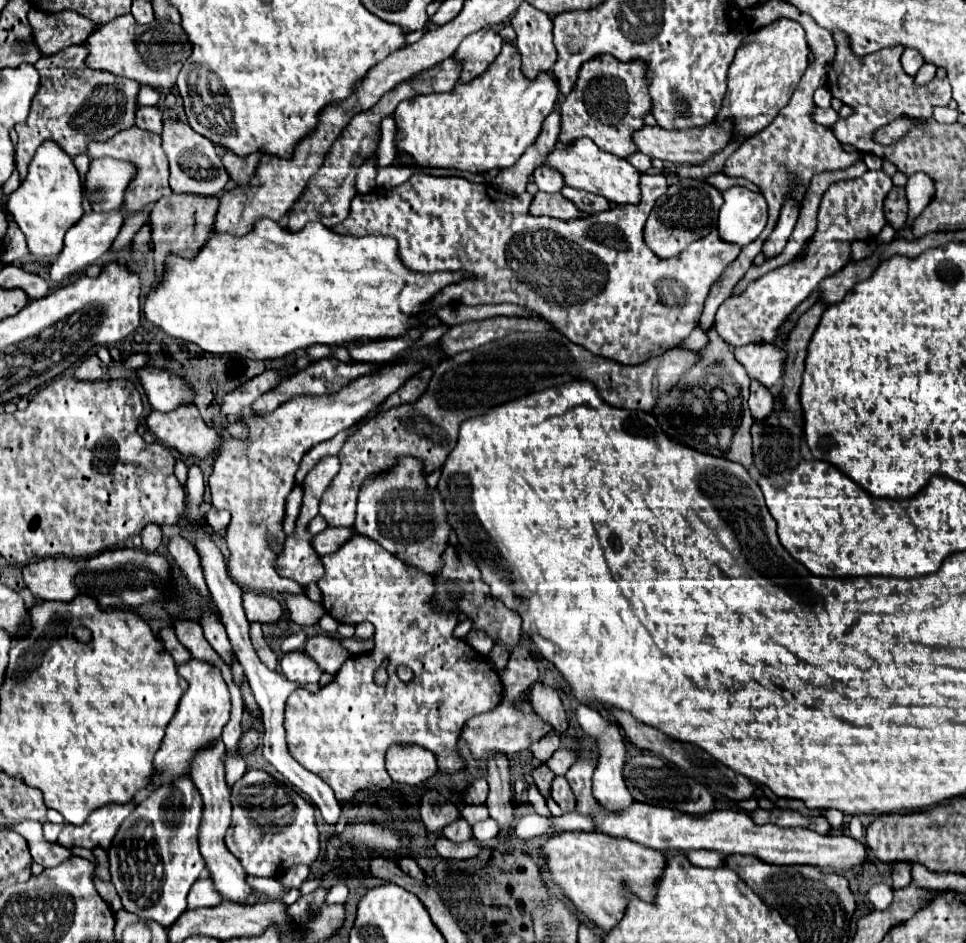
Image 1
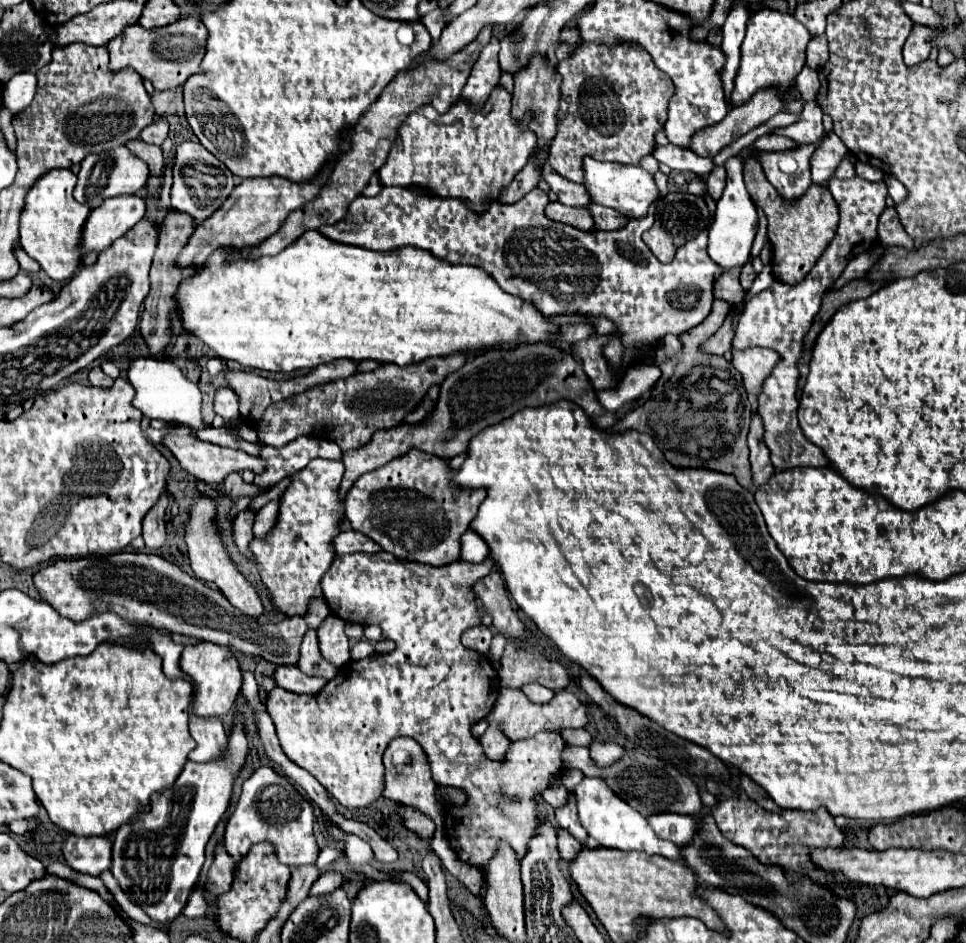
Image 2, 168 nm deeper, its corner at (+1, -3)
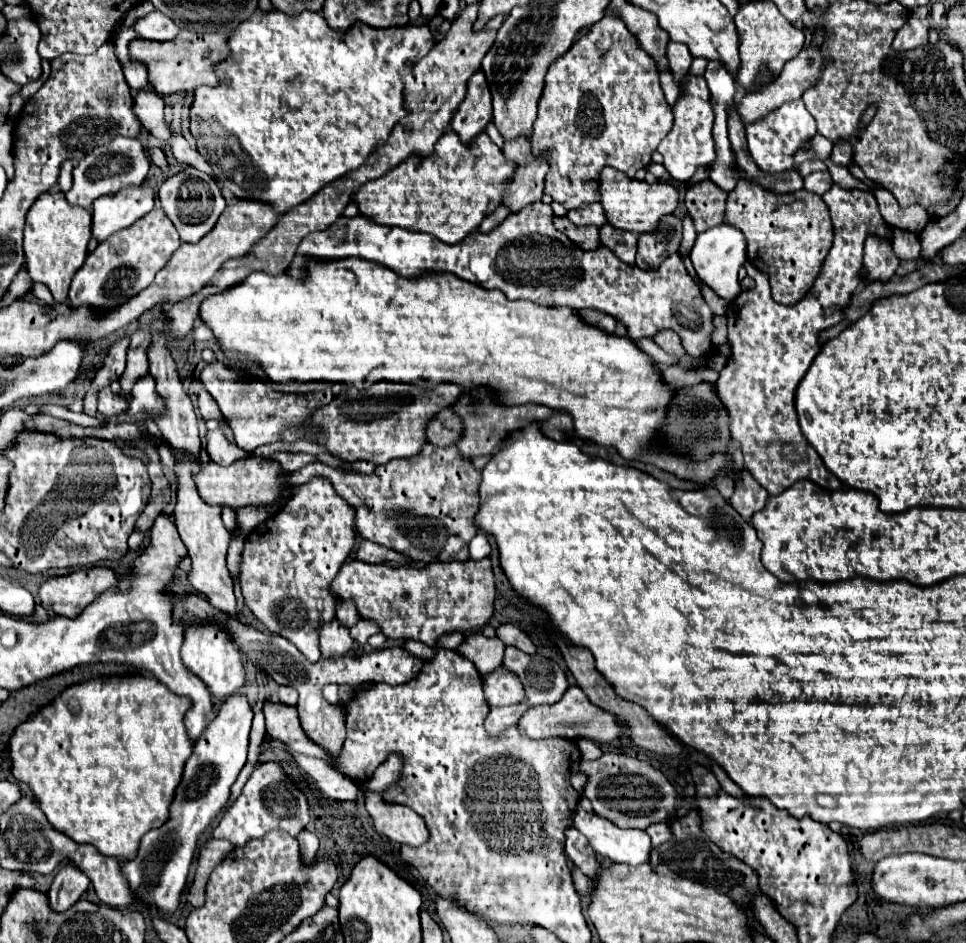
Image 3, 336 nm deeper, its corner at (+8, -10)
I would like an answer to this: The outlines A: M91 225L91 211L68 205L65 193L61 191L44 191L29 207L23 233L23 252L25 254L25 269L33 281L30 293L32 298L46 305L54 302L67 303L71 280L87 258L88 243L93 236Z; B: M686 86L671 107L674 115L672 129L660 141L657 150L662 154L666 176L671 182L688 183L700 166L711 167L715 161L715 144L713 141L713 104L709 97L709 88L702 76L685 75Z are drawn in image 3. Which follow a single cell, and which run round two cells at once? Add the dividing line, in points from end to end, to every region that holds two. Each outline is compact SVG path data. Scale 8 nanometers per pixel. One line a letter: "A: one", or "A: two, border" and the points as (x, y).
A: two, border (33, 281), (43, 283), (55, 301)
B: one

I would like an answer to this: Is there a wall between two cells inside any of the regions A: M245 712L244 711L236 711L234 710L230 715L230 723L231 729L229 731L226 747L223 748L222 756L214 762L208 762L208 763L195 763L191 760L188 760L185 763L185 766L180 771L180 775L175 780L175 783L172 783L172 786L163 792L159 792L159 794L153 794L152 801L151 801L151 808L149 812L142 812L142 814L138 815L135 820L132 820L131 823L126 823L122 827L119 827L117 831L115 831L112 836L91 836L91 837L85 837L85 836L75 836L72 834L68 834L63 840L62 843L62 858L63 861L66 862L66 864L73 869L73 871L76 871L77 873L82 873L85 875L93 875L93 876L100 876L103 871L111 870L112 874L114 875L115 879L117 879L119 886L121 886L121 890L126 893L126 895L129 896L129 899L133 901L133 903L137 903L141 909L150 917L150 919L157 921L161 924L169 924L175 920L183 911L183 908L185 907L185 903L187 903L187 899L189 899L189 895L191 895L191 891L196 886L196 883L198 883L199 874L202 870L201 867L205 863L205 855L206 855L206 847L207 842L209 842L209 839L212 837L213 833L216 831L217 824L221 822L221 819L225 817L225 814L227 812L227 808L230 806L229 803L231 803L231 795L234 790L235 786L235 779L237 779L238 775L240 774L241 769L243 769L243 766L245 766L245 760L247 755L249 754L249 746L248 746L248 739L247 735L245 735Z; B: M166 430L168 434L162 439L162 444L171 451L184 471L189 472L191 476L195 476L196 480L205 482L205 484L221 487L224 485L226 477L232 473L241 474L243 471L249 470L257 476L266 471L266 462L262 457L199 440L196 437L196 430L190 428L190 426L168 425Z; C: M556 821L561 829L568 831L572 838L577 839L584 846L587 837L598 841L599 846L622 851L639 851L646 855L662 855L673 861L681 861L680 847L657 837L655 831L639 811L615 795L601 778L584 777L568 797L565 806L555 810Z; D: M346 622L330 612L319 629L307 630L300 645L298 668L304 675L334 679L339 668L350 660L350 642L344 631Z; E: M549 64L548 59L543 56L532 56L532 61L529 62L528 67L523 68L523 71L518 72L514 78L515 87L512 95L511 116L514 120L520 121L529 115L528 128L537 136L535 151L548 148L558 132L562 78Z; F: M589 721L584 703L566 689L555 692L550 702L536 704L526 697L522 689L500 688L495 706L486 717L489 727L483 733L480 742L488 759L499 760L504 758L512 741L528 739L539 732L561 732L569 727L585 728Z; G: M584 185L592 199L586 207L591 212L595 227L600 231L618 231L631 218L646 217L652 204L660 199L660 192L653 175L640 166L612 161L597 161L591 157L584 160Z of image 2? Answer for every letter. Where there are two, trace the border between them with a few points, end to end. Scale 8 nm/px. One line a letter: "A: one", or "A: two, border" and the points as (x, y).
A: two, border (111, 837), (111, 853), (110, 869)
B: one
C: two, border (573, 793), (578, 821), (588, 835)
D: two, border (316, 630), (320, 654), (338, 668)
E: one
F: two, border (489, 726), (496, 725), (511, 741)
G: two, border (592, 203), (595, 202), (614, 208), (629, 220)

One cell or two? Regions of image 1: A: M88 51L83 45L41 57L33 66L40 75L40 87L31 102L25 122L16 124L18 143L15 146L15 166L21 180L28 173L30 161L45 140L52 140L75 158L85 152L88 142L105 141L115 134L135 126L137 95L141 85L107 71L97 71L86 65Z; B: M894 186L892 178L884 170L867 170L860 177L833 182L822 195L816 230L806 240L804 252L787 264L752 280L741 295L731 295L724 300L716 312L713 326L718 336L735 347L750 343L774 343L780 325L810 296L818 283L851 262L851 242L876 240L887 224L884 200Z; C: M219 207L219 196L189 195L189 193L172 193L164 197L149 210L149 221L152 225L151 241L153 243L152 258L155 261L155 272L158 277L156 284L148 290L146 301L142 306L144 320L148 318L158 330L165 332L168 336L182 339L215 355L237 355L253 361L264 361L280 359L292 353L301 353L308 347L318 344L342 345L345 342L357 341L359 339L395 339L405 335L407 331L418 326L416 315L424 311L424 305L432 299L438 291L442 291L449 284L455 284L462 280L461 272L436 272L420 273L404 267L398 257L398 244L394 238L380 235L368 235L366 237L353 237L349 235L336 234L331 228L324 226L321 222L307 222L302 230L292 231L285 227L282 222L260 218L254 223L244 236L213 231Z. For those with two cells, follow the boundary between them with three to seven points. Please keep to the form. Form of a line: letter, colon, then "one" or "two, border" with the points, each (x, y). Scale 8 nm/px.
A: one
B: one
C: two, border (212, 230), (192, 257), (172, 254), (165, 261), (159, 278)

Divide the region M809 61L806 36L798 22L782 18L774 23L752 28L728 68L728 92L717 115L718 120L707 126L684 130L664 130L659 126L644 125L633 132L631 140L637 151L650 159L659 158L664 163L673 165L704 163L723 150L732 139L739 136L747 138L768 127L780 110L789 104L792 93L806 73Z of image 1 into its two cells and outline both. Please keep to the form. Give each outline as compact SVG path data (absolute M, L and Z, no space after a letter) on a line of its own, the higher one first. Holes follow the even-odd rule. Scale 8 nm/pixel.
M782 18L774 23L752 28L749 36L743 41L742 47L736 52L730 68L728 68L728 92L726 92L721 104L721 111L717 115L718 122L731 122L733 139L739 136L747 138L749 135L756 135L764 130L779 115L780 110L789 104L792 93L796 90L797 84L800 83L802 75L806 73L809 61L810 55L806 36L804 29L798 22Z
M718 120L707 124L707 126L696 127L684 130L664 130L659 126L644 125L635 130L631 140L636 145L638 152L646 154L650 159L659 158L664 163L673 165L695 165L704 163L706 159L716 155L733 139L733 125L729 121L719 123Z

